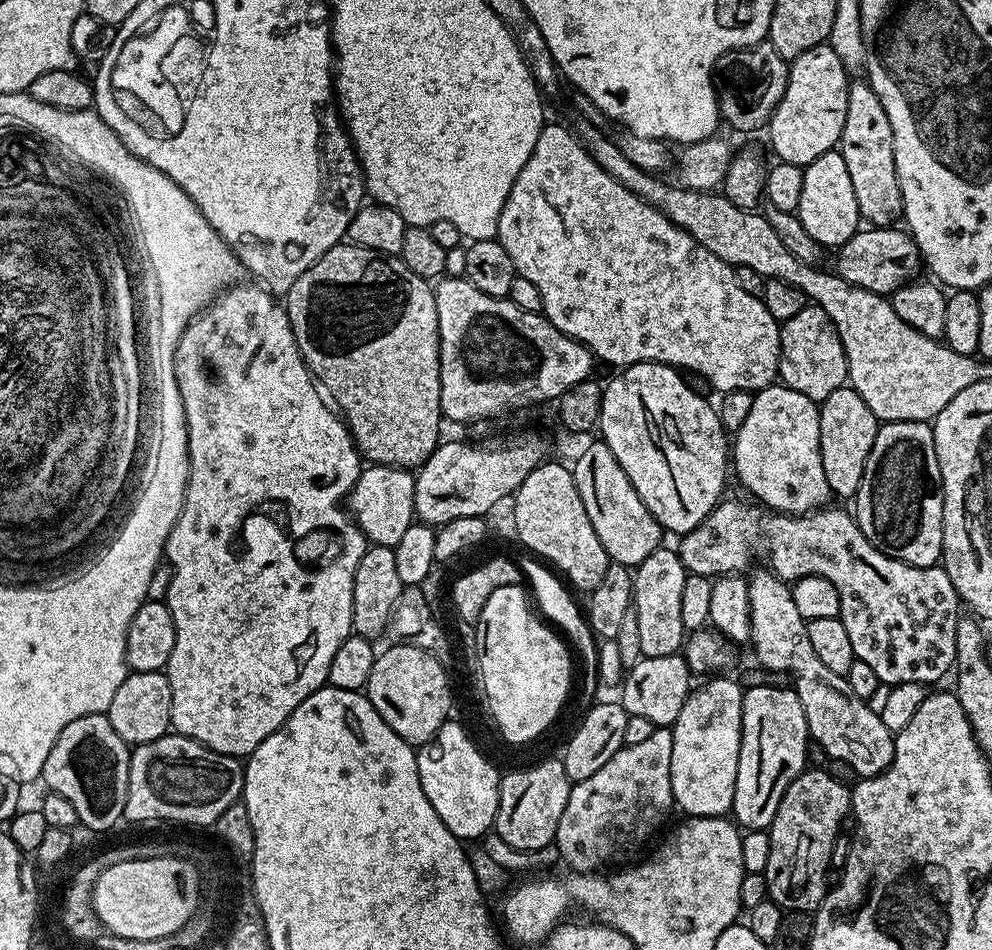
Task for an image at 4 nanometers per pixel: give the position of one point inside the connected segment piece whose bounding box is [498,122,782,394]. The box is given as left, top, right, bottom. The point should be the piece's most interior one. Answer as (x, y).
(615, 274)

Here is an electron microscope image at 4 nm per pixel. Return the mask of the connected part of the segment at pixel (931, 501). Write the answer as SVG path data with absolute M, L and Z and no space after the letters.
M894 421L877 427L874 446L870 450L870 458L866 458L854 503L856 525L874 547L882 550L882 554L919 568L931 568L941 559L944 551L944 488L940 484L931 423Z

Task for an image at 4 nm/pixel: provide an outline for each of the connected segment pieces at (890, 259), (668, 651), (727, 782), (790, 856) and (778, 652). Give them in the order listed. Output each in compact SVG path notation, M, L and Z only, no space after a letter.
M896 226L859 229L837 249L834 272L852 285L881 294L891 294L909 283L919 273L916 271L921 271L922 257L907 231L898 229Z
M661 546L641 564L635 565L632 577L632 607L638 618L638 639L642 641L642 656L662 658L677 655L686 643L682 626L682 586L689 572L682 566L679 551Z
M708 678L704 685L689 692L686 702L682 706L682 714L678 714L676 721L672 723L672 753L670 754L670 786L672 787L672 799L677 809L681 808L685 817L693 816L722 816L727 817L732 811L734 802L734 786L738 778L738 758L740 757L740 743L742 742L742 698L744 688L736 685L732 680L720 680L724 678Z
M809 767L800 772L786 786L786 794L782 794L782 802L778 802L778 810L774 814L774 822L767 829L770 838L770 858L766 861L764 877L768 883L768 895L781 909L790 912L815 913L821 902L824 901L826 889L829 887L828 863L832 860L832 847L836 844L836 835L840 827L850 816L852 798L849 785L835 780L828 772L820 768Z
M771 570L756 572L747 577L750 596L750 648L756 651L756 660L772 672L785 672L792 676L791 687L795 688L806 714L808 735L820 743L828 756L849 764L861 777L877 776L892 760L894 733L882 722L879 711L869 701L858 698L850 690L847 679L841 673L830 670L822 658L814 654L810 646L808 625L794 606L792 589L778 579Z

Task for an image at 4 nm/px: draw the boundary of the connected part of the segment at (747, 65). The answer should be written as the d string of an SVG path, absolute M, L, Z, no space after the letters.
M767 42L755 44L752 48L741 48L735 52L726 52L716 57L714 65L714 87L720 102L720 118L725 125L729 124L736 132L756 132L767 125L772 117L772 111L778 106L782 94L788 85L789 61L774 50L774 46Z

